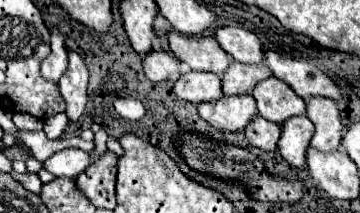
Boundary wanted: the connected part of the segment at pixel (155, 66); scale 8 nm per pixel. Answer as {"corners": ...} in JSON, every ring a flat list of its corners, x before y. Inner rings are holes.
{"corners":[[163,49,151,51,151,53,143,59,143,69,145,69,145,75,147,75,153,83,175,81,177,77,181,77,181,63,179,63,179,59,173,57,171,53,163,51]]}

